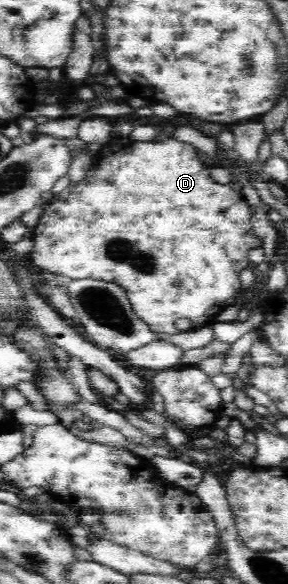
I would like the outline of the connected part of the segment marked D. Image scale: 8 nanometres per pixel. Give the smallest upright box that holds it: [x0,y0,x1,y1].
[30,135,262,334]

